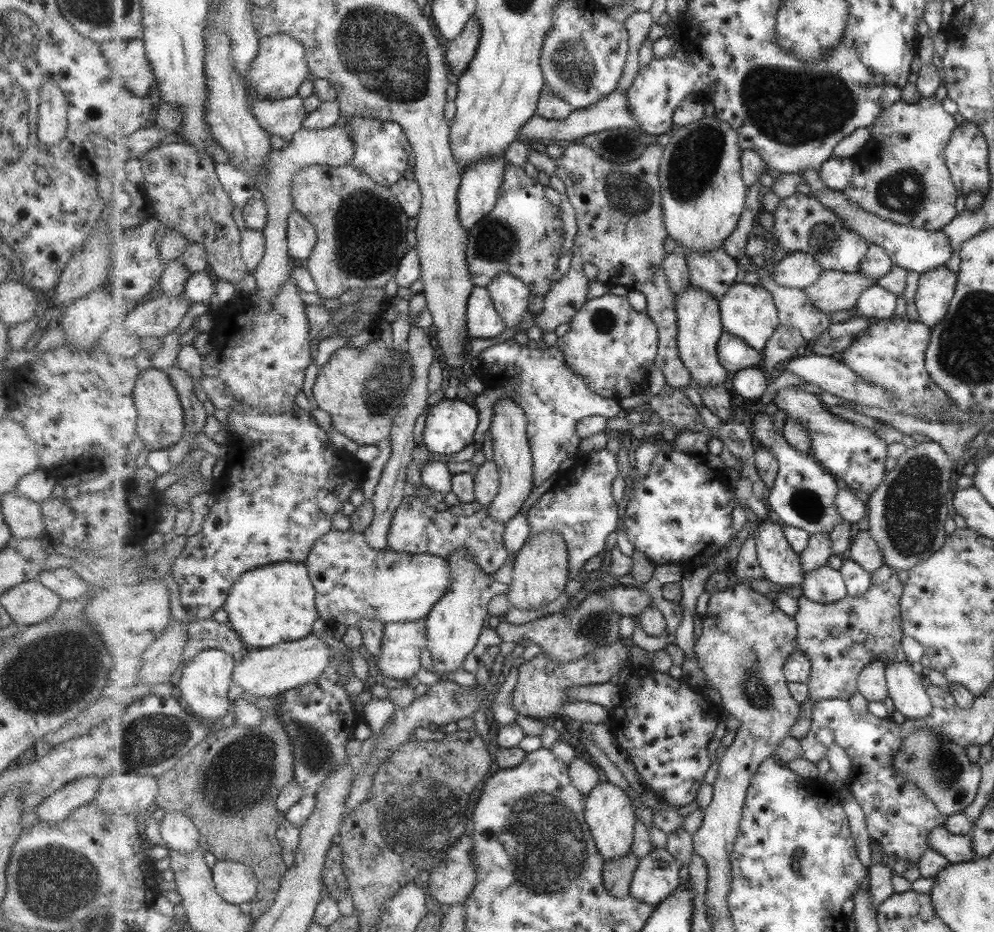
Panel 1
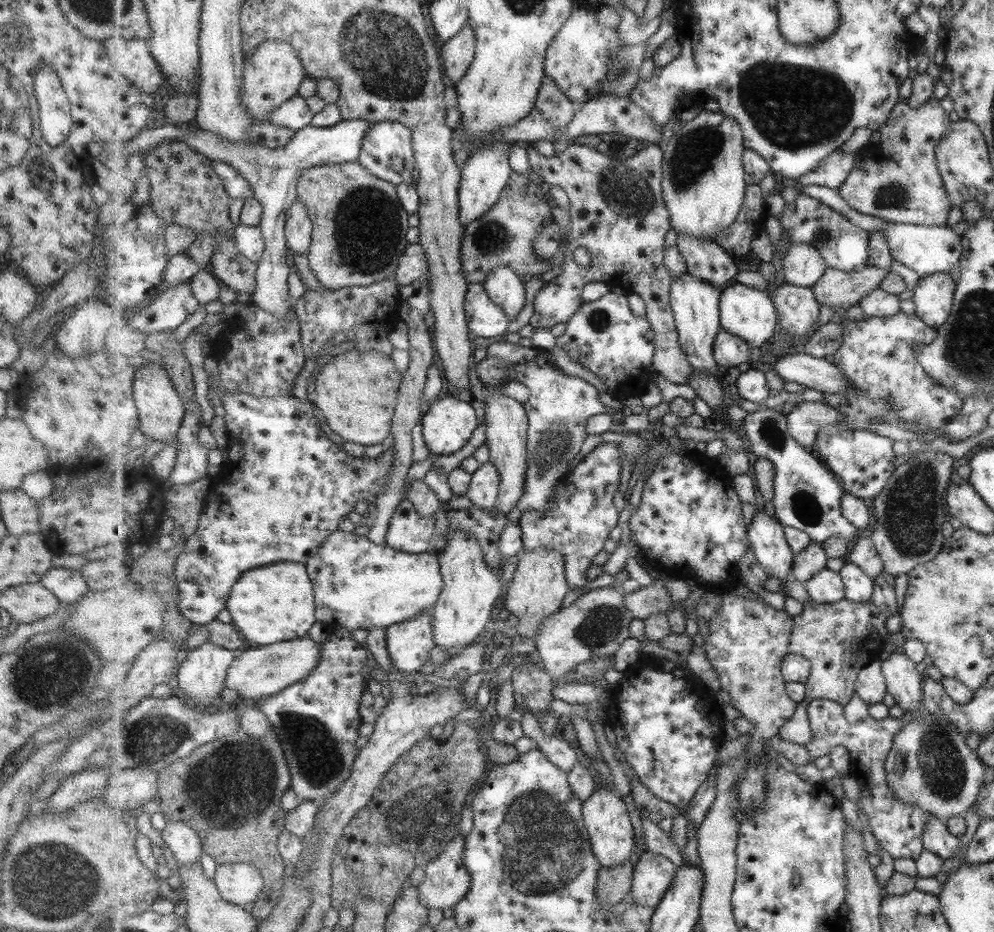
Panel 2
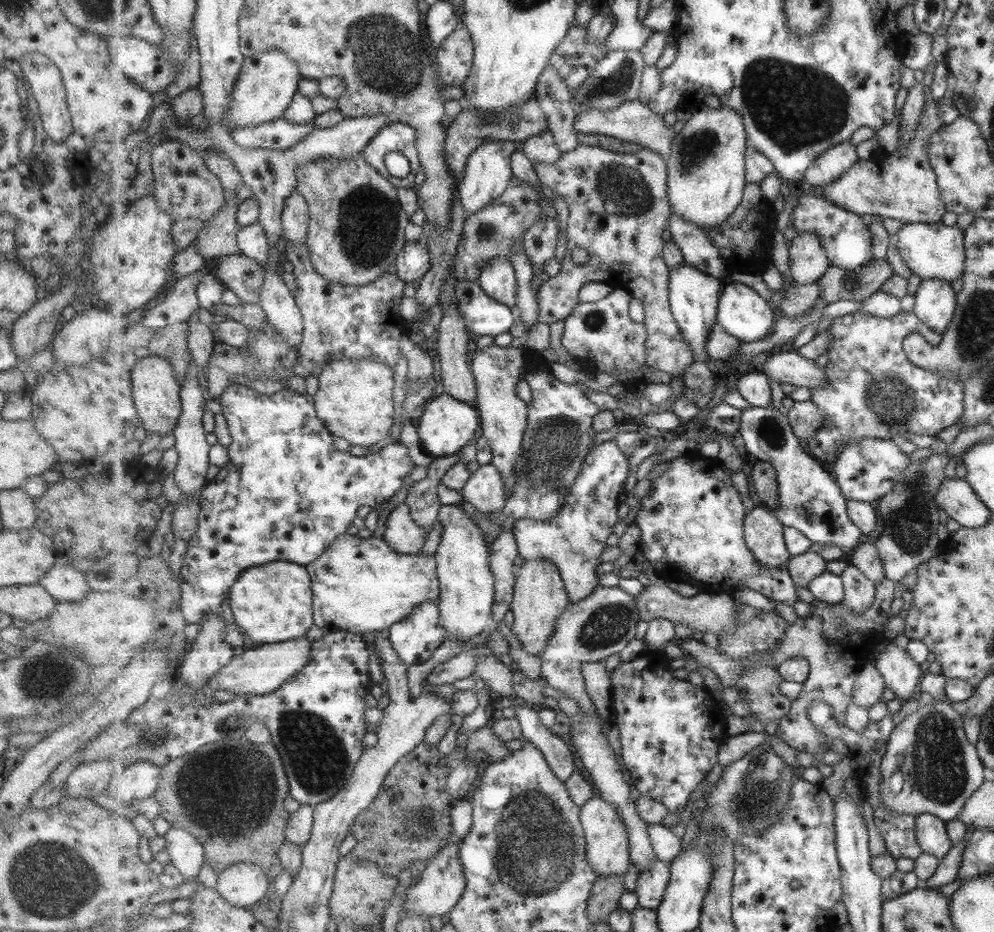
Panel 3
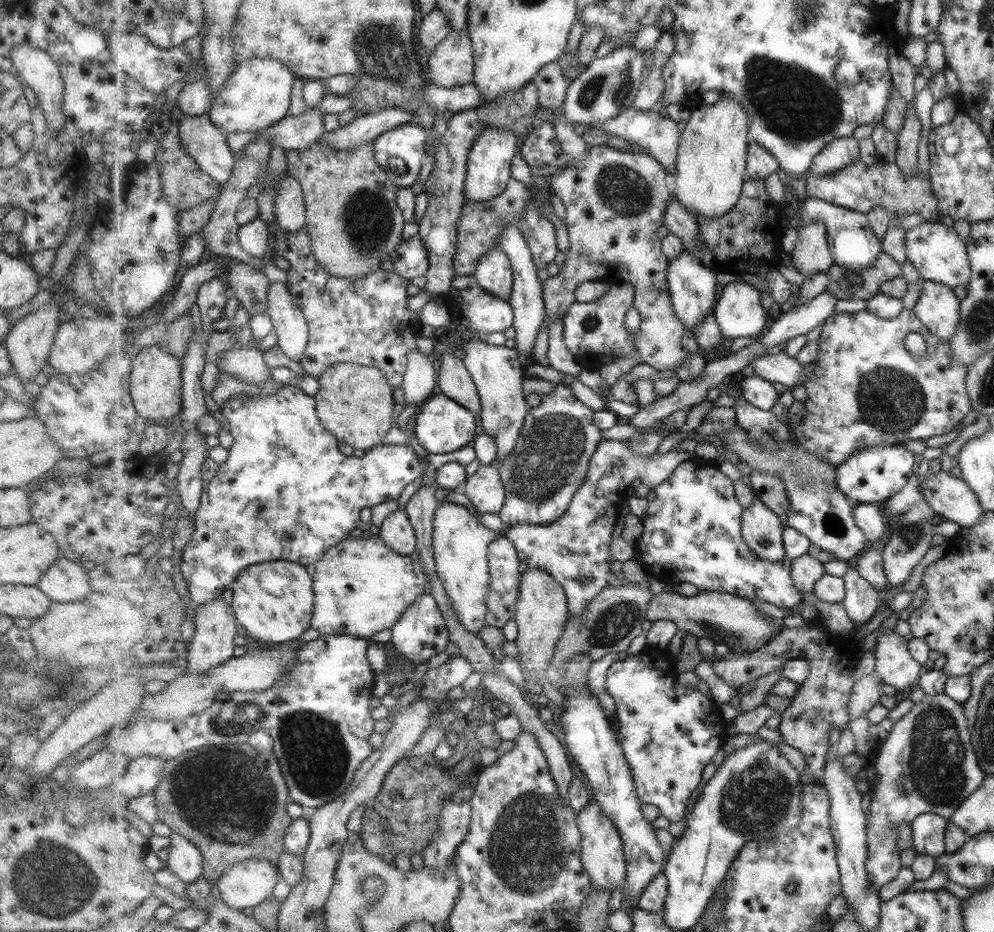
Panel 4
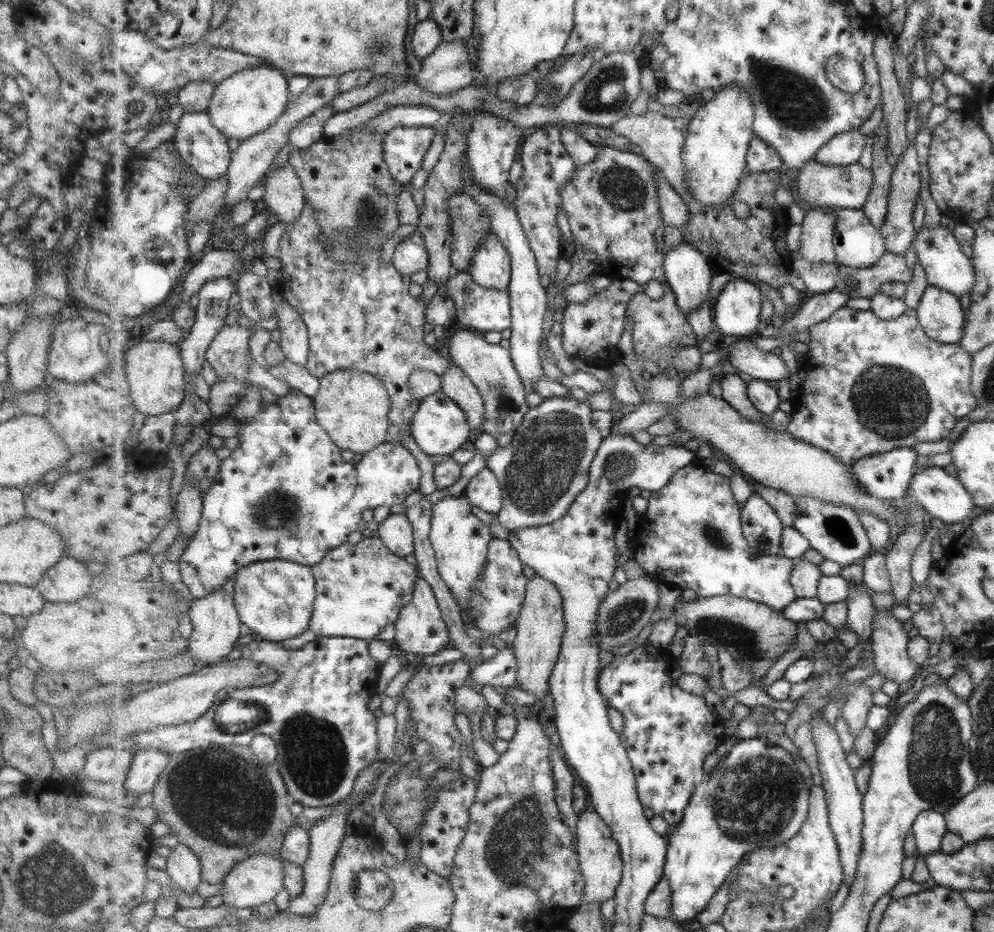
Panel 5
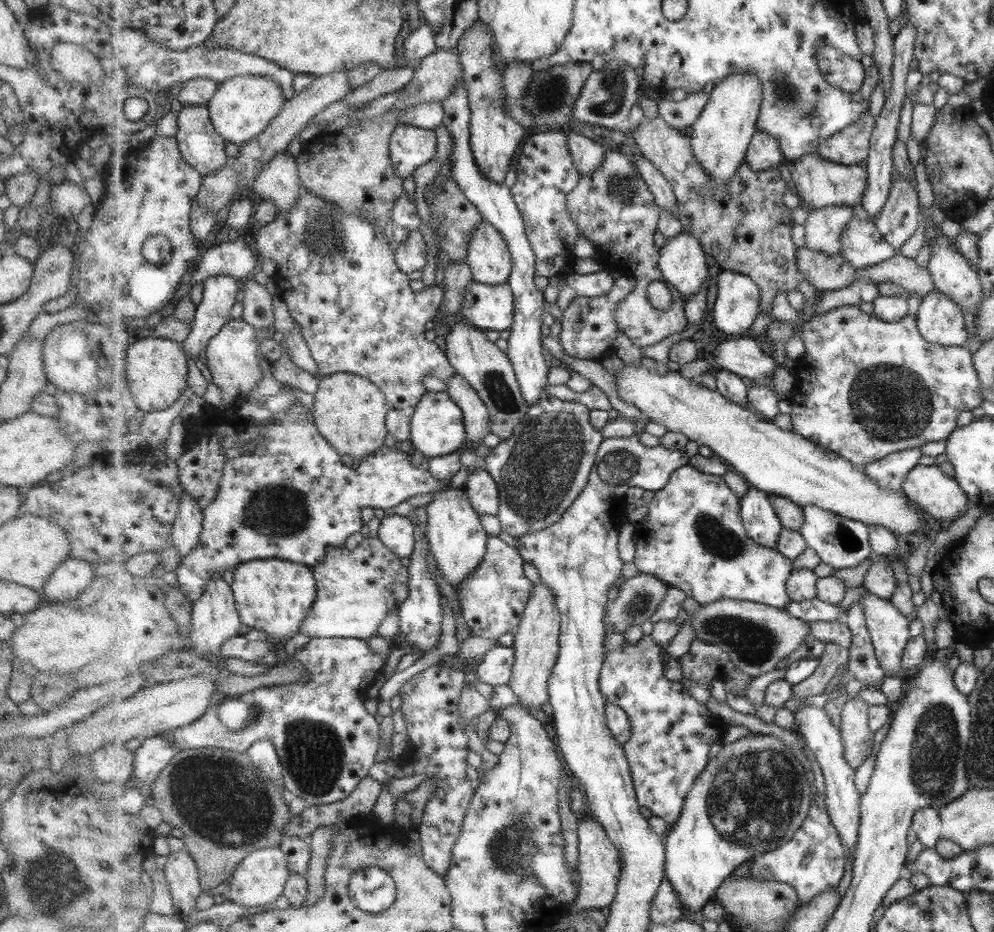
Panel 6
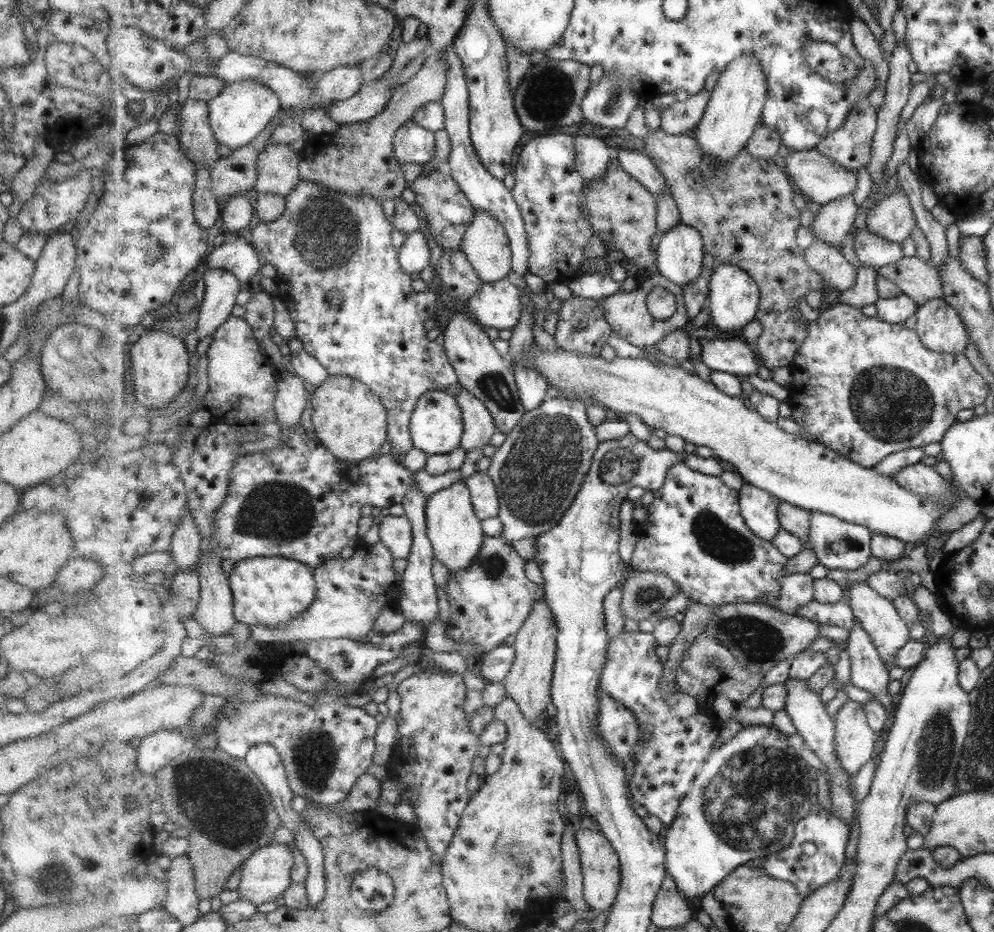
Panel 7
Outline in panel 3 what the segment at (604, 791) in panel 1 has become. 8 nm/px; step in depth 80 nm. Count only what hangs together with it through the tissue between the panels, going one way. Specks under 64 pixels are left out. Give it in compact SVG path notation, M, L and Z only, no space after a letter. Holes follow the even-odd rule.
M600 795L593 797L585 806L582 806L582 814L579 814L579 822L585 829L585 844L587 844L587 863L602 878L612 876L624 876L631 868L631 854L629 854L629 833L625 826L625 820L608 799Z

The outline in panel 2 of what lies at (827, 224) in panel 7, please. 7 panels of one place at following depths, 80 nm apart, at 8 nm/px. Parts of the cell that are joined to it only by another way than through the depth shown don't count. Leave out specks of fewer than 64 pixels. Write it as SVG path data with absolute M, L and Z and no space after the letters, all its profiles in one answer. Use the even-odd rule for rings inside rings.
M795 243L786 252L782 274L789 285L809 288L825 276L828 262L811 243Z

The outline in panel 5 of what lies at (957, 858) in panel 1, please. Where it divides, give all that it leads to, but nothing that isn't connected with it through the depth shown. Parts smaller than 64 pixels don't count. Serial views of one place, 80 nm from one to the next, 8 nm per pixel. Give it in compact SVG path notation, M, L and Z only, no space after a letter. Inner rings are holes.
M925 810L917 814L917 820L912 828L917 839L917 852L924 854L938 852L940 838L946 833L945 820L941 814Z

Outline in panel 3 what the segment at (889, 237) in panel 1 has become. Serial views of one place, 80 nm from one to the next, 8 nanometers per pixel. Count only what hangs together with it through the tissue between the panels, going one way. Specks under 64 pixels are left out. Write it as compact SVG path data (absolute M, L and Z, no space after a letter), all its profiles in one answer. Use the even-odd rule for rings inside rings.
M909 223L905 224L896 233L900 253L913 273L921 279L940 278L951 282L962 278L964 273L964 235L956 225L946 226L936 223Z

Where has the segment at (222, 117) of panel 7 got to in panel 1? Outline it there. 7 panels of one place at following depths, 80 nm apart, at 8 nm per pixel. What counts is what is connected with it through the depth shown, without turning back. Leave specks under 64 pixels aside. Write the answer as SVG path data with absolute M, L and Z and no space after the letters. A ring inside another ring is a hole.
M272 34L260 40L260 50L247 77L247 86L252 86L257 99L273 100L298 96L301 84L312 78L309 63L305 61L305 47L291 34Z

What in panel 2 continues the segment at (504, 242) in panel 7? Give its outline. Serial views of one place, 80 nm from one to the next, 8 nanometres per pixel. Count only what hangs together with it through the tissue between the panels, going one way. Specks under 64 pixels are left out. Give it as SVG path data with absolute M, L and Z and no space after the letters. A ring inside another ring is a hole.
M498 266L483 283L489 298L505 310L511 320L525 308L525 281L513 267Z

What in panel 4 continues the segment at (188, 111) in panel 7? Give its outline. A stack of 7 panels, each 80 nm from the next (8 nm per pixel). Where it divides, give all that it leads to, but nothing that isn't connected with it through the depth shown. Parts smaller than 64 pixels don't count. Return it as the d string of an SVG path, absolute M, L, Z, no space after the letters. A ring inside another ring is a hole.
M208 115L180 117L179 137L188 154L198 167L213 180L225 185L232 177L236 153L227 144L227 134L217 127Z

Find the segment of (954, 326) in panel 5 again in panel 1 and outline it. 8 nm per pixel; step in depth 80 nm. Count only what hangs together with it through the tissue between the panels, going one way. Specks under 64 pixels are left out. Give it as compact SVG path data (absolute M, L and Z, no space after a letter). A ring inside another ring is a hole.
M945 267L921 273L914 298L917 316L925 326L939 325L956 290L956 275Z

